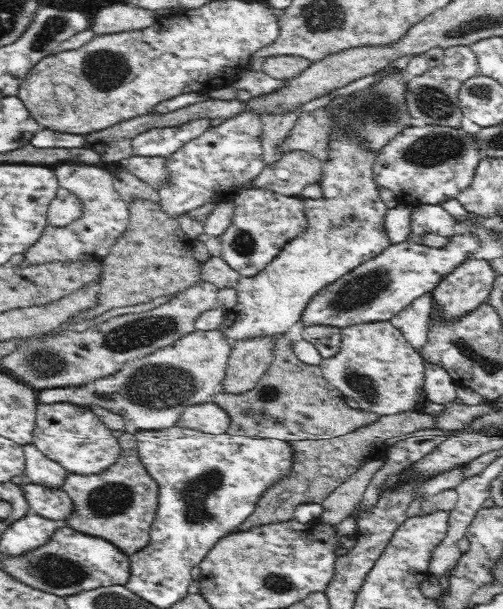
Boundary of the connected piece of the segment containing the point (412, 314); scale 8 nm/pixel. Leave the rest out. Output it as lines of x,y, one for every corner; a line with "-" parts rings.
430,293
420,295
407,307
388,319
398,330
401,330
407,342
415,351
428,341
429,315
432,311
432,295

